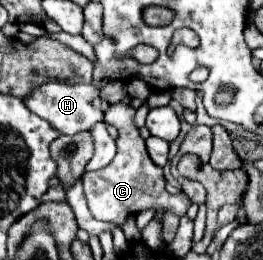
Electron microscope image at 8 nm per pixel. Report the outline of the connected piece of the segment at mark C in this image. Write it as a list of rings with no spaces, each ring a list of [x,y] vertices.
[[[128,100],[112,104],[110,110],[104,114],[104,120],[118,128],[118,138],[116,138],[118,152],[116,152],[114,160],[108,166],[104,166],[102,170],[96,170],[96,172],[86,172],[82,176],[90,212],[98,220],[114,222],[118,226],[122,226],[130,216],[136,216],[136,214],[140,214],[144,210],[172,212],[176,216],[184,216],[188,206],[190,206],[190,200],[184,198],[182,194],[172,196],[166,190],[164,172],[162,172],[162,168],[158,168],[150,160],[150,156],[146,152],[144,138],[140,136],[140,130],[134,124],[134,114],[136,114],[136,110],[128,104]]]

